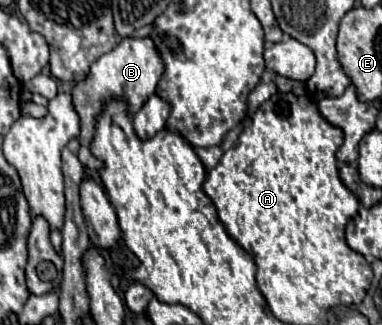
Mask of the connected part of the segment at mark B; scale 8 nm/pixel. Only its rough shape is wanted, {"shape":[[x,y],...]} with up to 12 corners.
{"shape":[[126,37],[72,91],[80,145],[112,97],[134,115],[164,59],[150,37]]}

